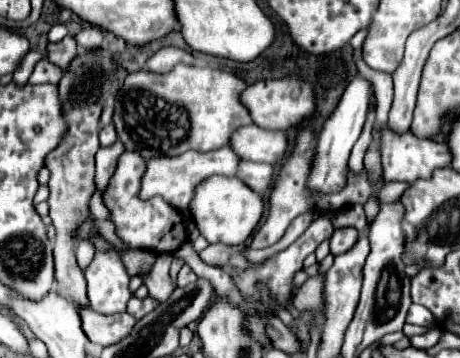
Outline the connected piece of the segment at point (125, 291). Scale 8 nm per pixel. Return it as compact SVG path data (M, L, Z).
M96 251L90 265L84 269L84 277L88 281L88 299L94 311L100 315L126 311L126 303L132 297L128 287L130 275L118 251Z

